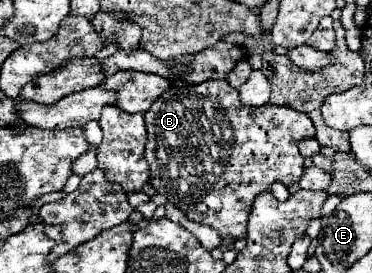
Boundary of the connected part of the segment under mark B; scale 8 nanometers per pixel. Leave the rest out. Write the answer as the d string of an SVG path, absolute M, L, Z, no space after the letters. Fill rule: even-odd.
M208 80L198 86L166 90L152 108L144 114L148 128L146 160L150 164L150 184L156 190L166 190L172 204L196 206L190 212L190 220L214 228L220 238L246 238L246 222L252 210L256 194L270 190L280 180L286 186L300 180L304 170L304 158L298 152L302 138L314 136L314 124L304 112L296 112L288 106L244 106L238 98L238 90L226 80Z

